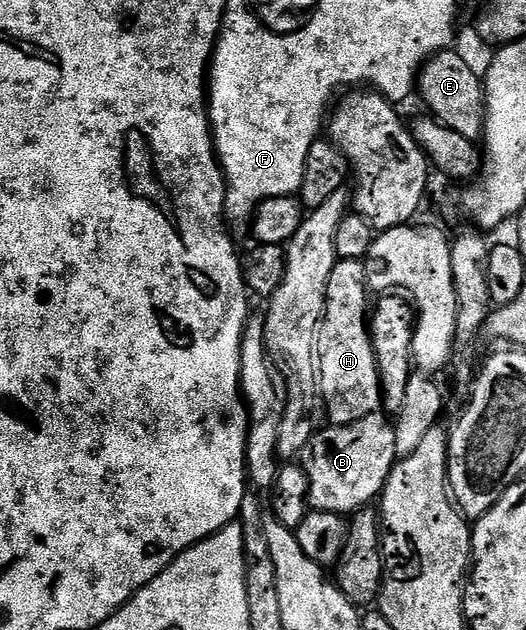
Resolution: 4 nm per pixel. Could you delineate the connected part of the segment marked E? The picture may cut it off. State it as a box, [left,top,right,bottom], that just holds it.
[415,50,485,142]

